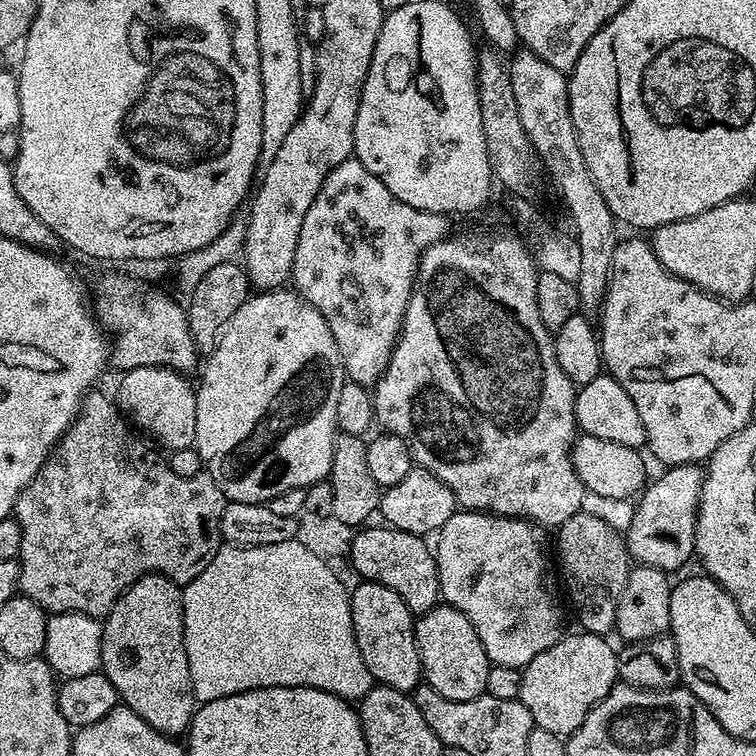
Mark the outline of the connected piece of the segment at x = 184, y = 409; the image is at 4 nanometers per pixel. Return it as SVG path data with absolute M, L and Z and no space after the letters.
M136 367L127 369L121 376L116 402L137 429L148 432L169 451L186 449L195 443L196 394L185 375L170 368Z

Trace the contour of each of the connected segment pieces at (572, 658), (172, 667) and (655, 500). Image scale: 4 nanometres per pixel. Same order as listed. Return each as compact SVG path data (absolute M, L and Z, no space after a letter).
M583 630L577 633L577 636L565 635L557 644L550 646L550 650L542 650L542 654L531 660L520 674L522 686L519 700L526 706L526 710L530 710L533 725L542 730L550 730L550 734L559 734L565 738L571 736L574 730L578 730L578 726L582 726L586 714L590 714L594 705L602 702L602 698L606 698L606 694L610 694L610 690L618 682L617 649L611 648L607 644L609 641L603 636L596 636L593 632Z
M143 576L121 594L102 625L100 667L114 682L119 703L163 736L183 737L198 701L186 662L181 585L165 576Z
M674 464L663 469L656 481L639 493L632 512L632 521L626 530L628 555L637 565L645 564L669 574L675 574L696 550L696 511L700 505L704 468L700 464Z

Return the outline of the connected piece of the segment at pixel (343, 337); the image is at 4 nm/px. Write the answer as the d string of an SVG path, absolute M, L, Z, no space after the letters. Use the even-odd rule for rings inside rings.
M349 158L326 174L322 190L314 202L310 202L306 218L302 218L290 280L301 298L326 318L326 326L330 326L330 334L334 334L334 342L338 344L347 379L365 386L375 386L380 381L392 347L400 337L400 327L404 325L420 256L430 245L449 235L448 224L449 217L441 213L419 212L414 206L406 206L406 202L394 198L360 160Z

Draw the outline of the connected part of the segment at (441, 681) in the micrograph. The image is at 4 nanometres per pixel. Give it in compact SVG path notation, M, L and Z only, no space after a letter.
M441 602L428 612L423 613L415 621L414 627L423 683L431 686L438 694L442 694L442 698L450 698L458 702L466 702L485 695L486 674L490 667L490 661L486 650L482 650L482 642L478 642L478 634L474 634L474 626L470 626L466 614Z

